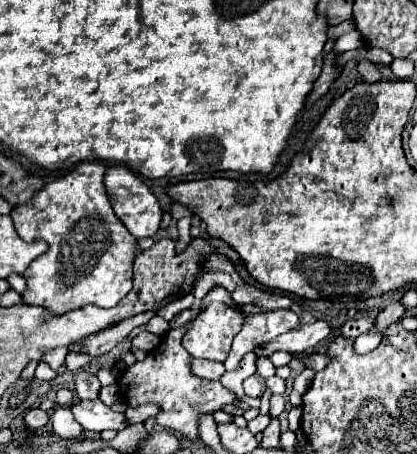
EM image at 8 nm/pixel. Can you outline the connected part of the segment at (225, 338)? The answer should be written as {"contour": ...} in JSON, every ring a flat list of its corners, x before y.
{"contour":[[211,303,183,337,183,347,199,359,225,361,243,317,225,303]]}

